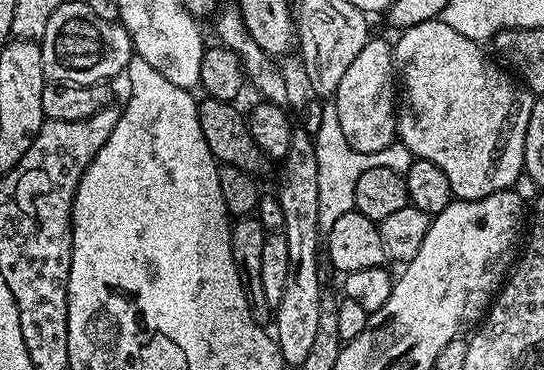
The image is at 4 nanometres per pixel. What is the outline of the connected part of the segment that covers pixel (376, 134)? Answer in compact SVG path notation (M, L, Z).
M378 36L371 37L370 41L364 44L364 48L360 48L356 60L352 60L352 65L344 71L344 76L340 76L340 84L332 99L340 120L340 128L344 128L344 136L348 144L352 144L352 148L371 154L395 145L400 118L396 113L396 106L394 110L394 82L396 86L396 67L391 43L386 43Z

